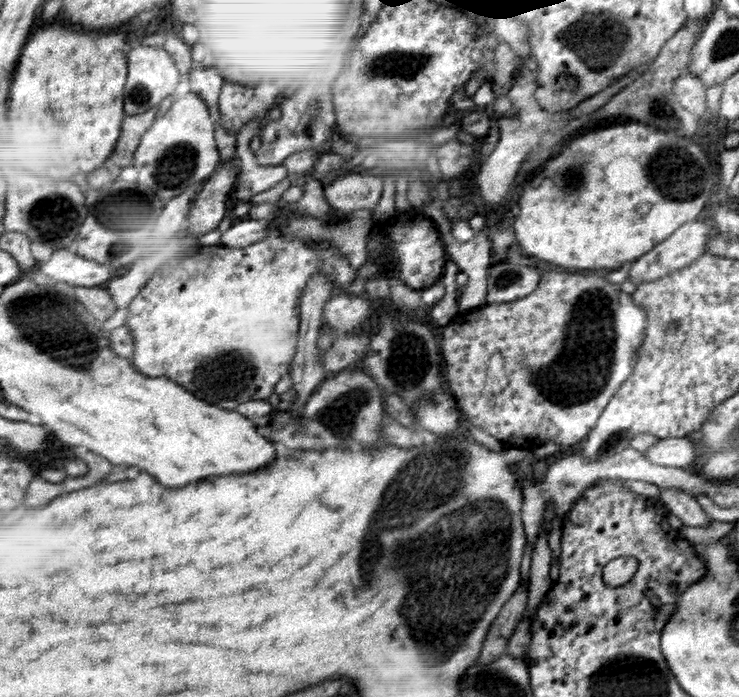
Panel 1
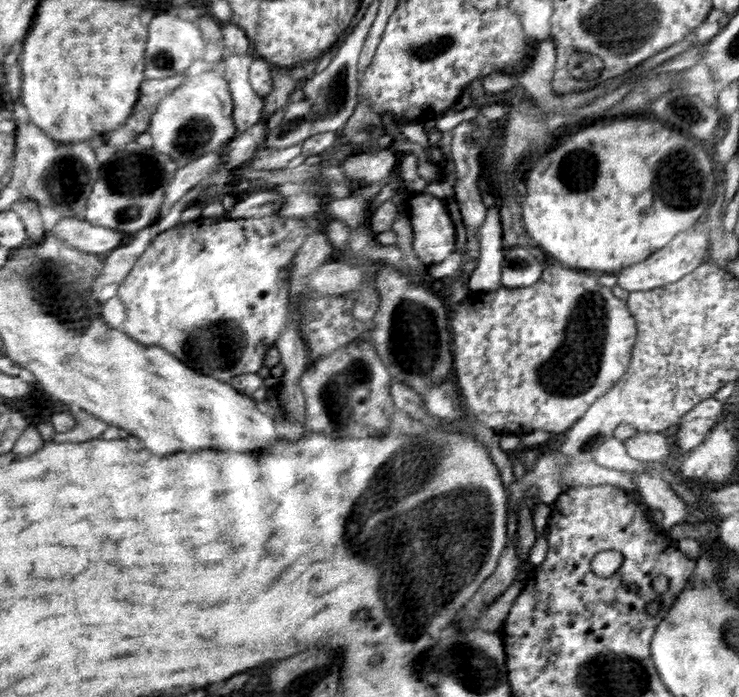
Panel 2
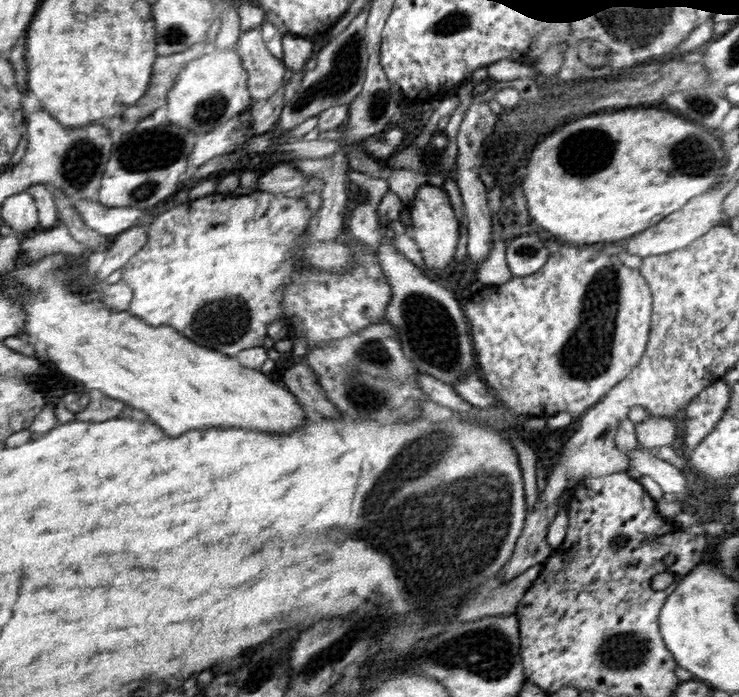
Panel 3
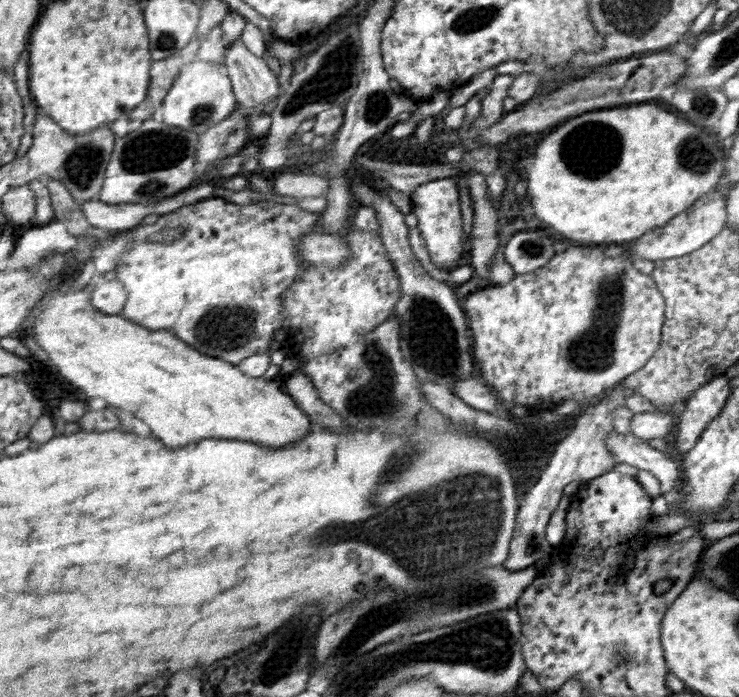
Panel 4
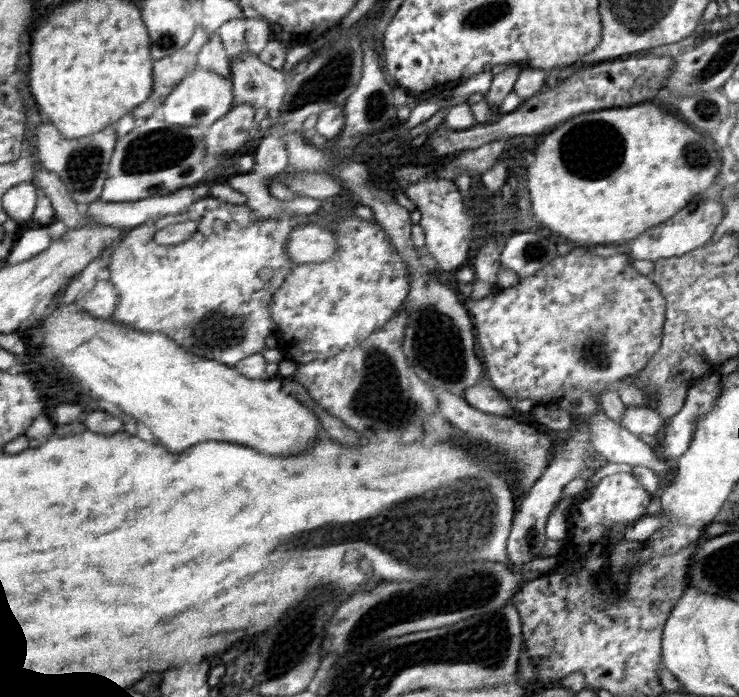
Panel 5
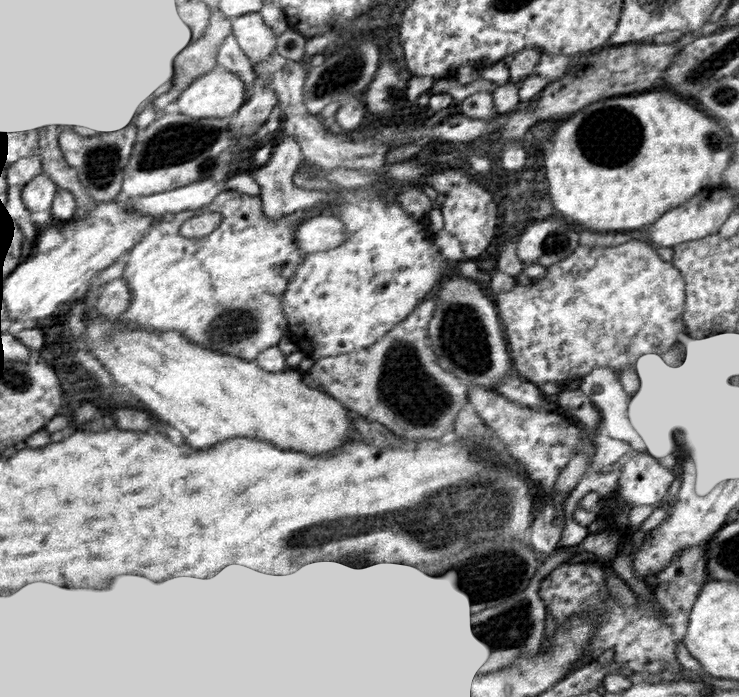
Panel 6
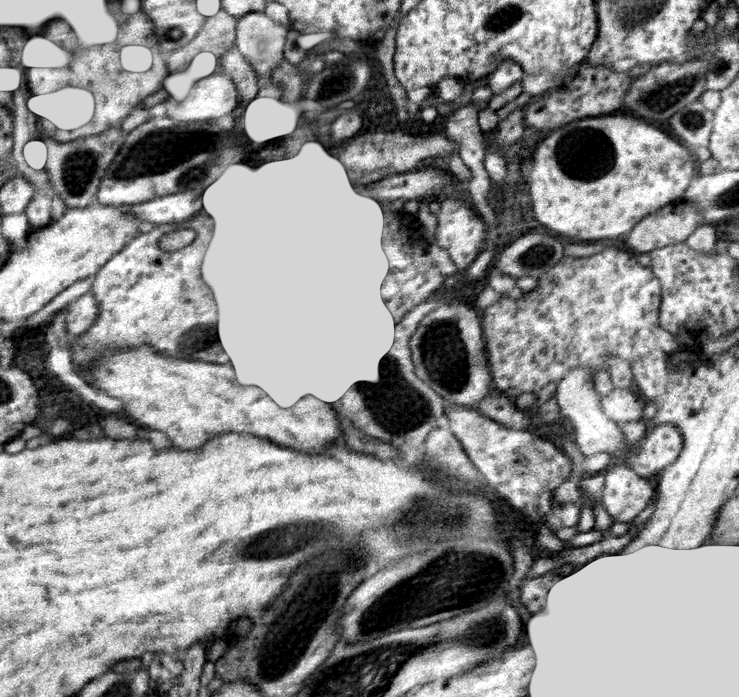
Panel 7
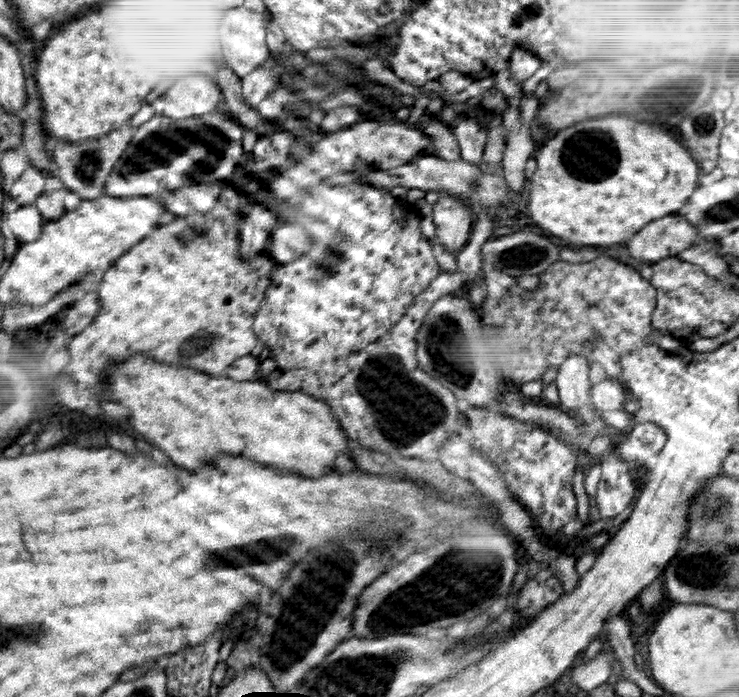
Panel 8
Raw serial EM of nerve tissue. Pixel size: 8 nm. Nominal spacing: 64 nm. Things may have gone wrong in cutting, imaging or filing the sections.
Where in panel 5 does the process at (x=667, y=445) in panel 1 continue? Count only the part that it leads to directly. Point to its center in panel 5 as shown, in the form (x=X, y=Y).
(x=641, y=421)

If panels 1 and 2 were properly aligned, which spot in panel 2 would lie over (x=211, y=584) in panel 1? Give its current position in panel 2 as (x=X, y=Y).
(x=192, y=552)

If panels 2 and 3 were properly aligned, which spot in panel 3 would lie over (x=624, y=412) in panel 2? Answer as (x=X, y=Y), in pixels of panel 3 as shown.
(x=641, y=397)

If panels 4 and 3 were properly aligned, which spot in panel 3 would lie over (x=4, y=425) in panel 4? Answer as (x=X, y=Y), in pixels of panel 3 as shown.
(x=5, y=415)

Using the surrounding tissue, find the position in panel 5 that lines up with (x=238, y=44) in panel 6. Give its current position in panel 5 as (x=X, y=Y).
(x=222, y=51)

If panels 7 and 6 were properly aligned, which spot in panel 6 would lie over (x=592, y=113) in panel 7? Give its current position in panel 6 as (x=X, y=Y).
(x=620, y=91)

